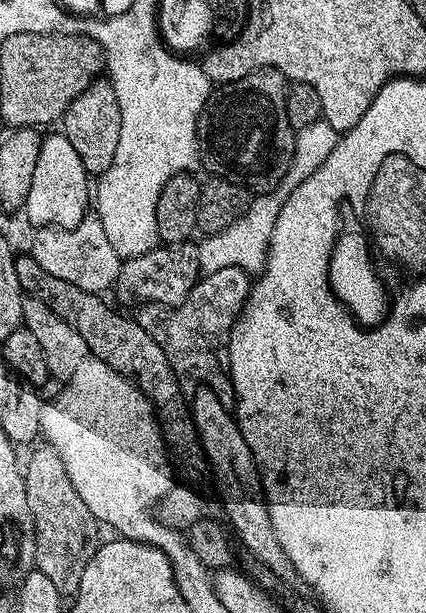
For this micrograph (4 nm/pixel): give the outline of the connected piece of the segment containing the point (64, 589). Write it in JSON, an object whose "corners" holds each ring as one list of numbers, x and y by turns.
{"corners":[[39,442,30,449,31,457,26,457,23,477,25,478,25,498,29,498,29,510,33,518,33,530,35,531,35,564,38,571,44,572,57,586,60,594,74,594,79,589,83,567,93,558,93,554,98,550,101,537,99,537,100,521,81,502,81,494,73,490,73,482,69,482,69,474,65,474,65,466,53,450,53,446,46,442]]}

